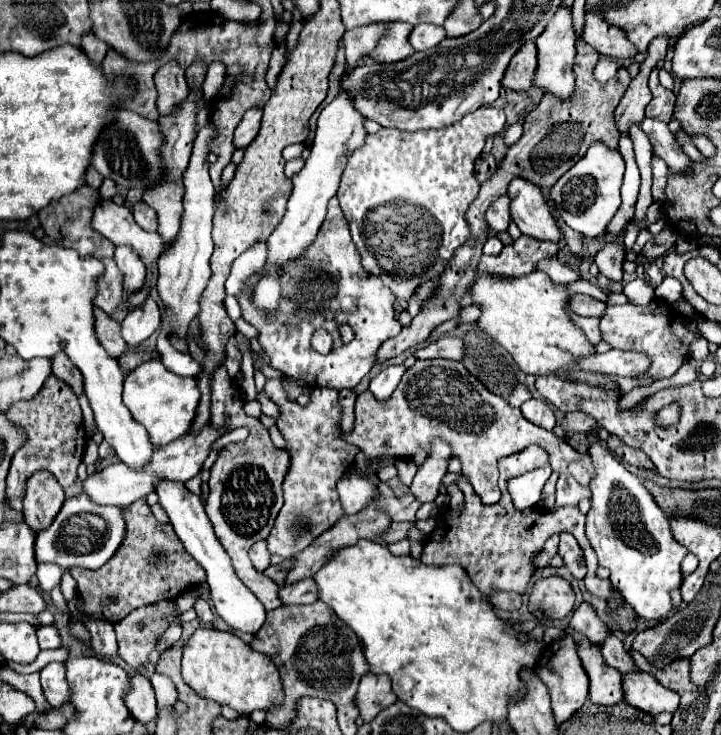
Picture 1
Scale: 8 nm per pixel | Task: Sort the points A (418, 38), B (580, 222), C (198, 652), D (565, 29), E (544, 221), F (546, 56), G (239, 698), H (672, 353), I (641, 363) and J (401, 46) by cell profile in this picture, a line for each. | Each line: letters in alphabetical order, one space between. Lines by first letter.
A
B
C G
D F
E
H
I
J

